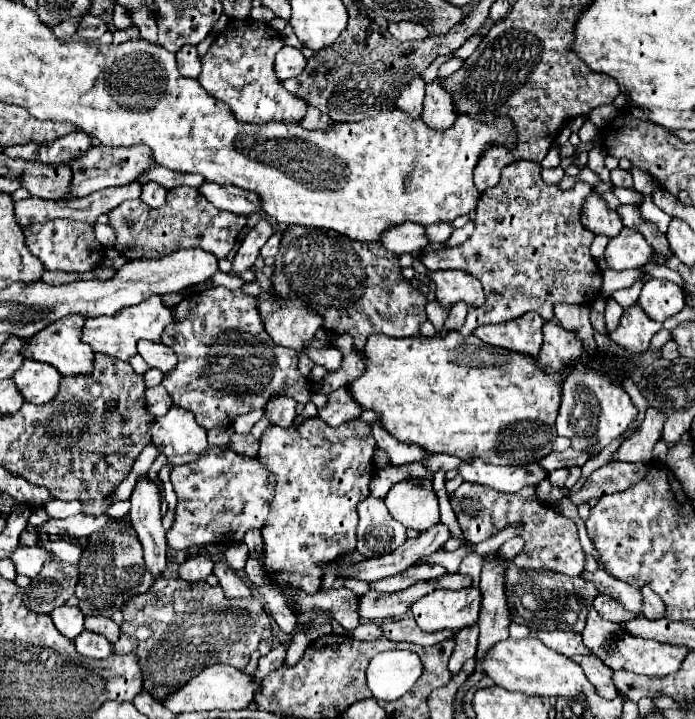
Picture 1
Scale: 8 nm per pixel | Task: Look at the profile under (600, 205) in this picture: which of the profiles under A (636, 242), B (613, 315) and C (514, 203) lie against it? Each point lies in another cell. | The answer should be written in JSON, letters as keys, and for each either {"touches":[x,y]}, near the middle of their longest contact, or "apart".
{"A":{"touches":[617,234]},"B":"apart","C":{"touches":[580,215]}}

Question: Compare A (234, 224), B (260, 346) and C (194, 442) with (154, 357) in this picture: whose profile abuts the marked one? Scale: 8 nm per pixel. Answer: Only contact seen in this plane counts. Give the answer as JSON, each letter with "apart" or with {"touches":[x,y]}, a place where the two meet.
{"A":"apart","B":{"touches":[175,353]},"C":"apart"}

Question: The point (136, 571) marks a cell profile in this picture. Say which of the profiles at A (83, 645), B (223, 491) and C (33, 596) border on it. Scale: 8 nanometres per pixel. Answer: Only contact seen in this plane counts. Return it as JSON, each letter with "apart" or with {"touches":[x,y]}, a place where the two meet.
{"A":"apart","B":"apart","C":{"touches":[77,579]}}

